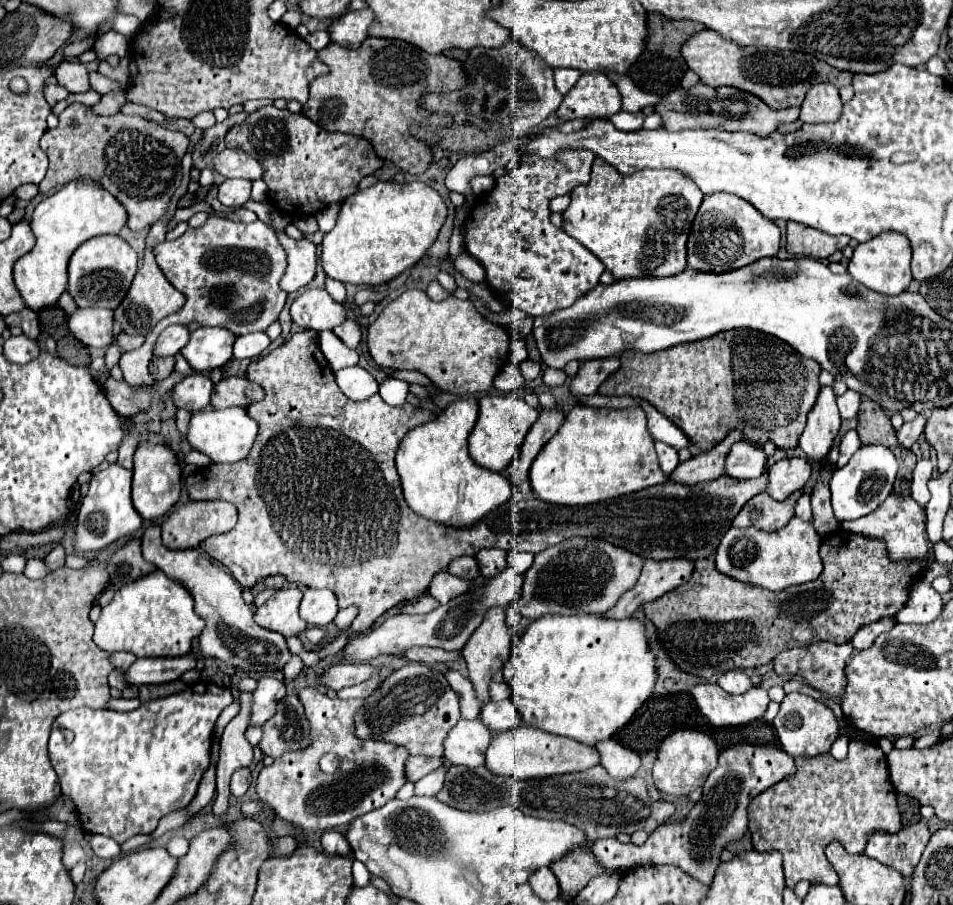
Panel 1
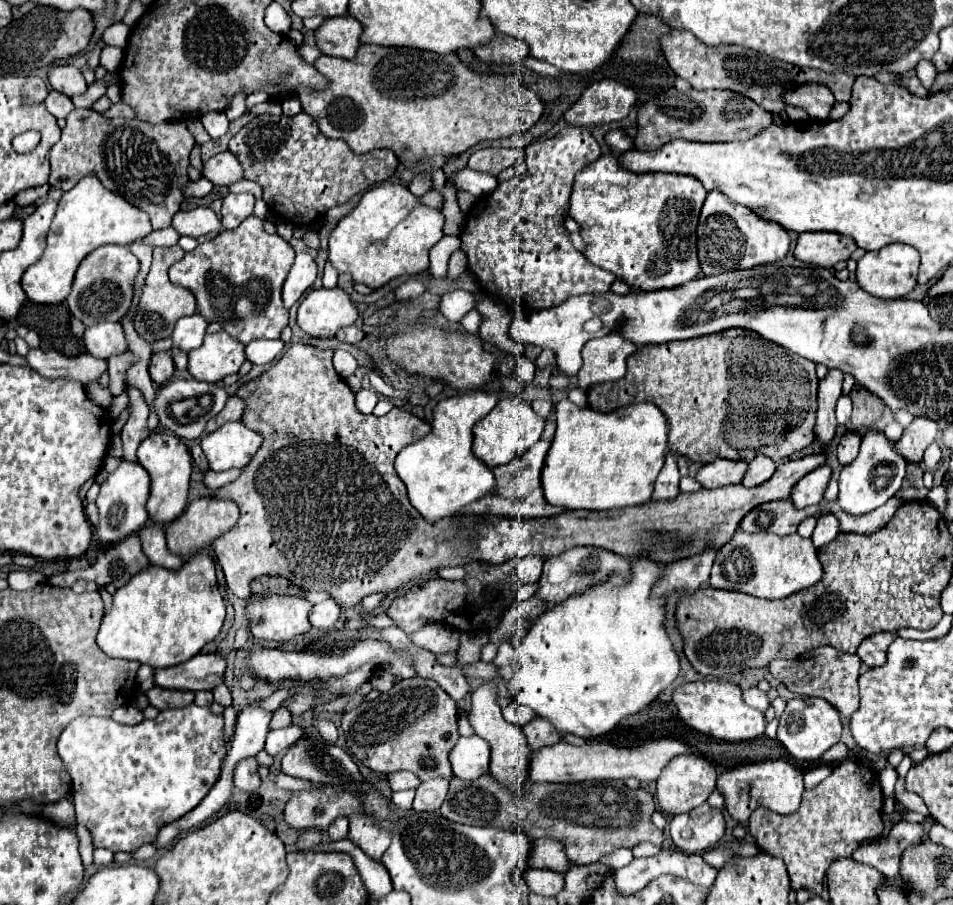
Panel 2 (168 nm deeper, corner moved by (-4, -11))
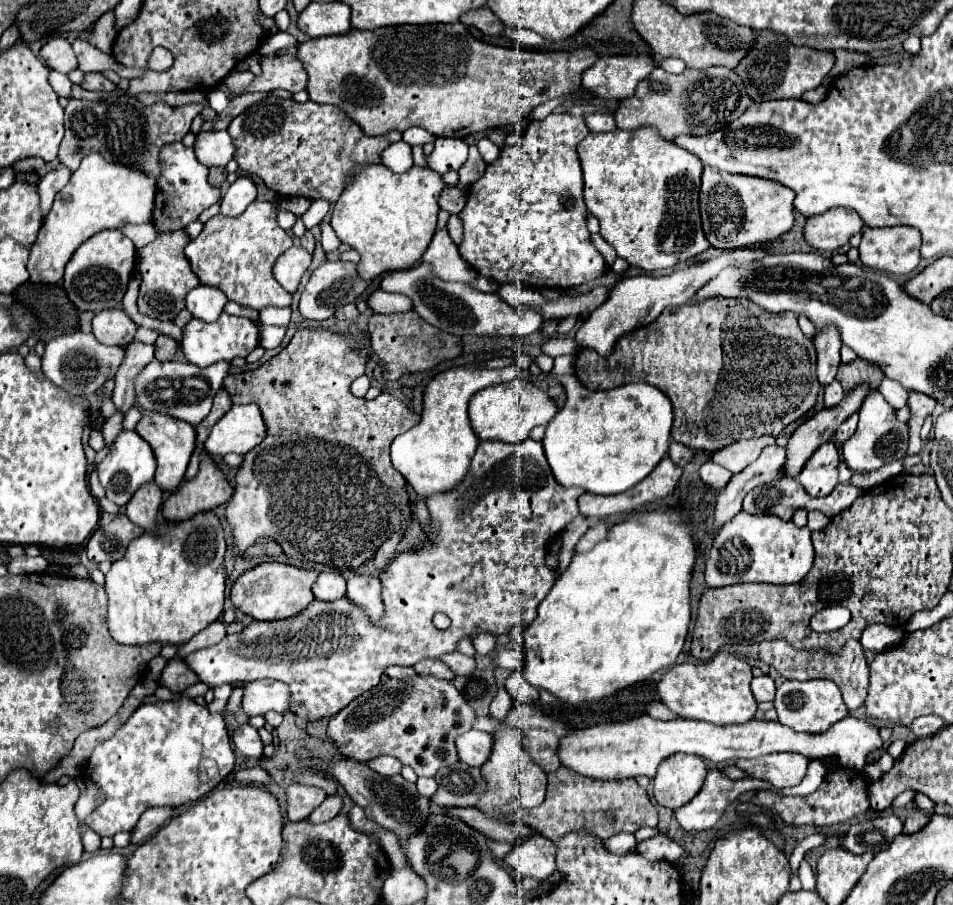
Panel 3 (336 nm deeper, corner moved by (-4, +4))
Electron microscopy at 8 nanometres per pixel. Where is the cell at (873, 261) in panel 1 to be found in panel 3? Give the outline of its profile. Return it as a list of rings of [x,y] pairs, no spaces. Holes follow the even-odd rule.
[[[881,227],[863,229],[859,259],[865,267],[889,275],[909,275],[919,265],[921,237],[915,227]]]

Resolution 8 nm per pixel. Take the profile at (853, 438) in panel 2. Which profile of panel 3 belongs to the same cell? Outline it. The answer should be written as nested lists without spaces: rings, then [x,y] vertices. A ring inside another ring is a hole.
[[[853,413],[847,421],[843,421],[843,423],[841,423],[841,427],[837,429],[835,437],[843,443],[843,441],[847,441],[847,439],[855,433],[855,429],[857,429],[857,413]]]

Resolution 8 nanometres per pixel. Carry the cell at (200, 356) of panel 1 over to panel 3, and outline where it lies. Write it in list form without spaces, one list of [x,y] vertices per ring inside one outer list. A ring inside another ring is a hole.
[[[223,313],[215,323],[203,323],[203,321],[191,319],[183,327],[181,349],[189,363],[193,363],[197,367],[209,367],[217,361],[231,361],[233,357],[247,357],[257,347],[257,343],[259,343],[257,323],[253,323],[251,319],[245,319],[245,317],[235,317],[235,315]]]

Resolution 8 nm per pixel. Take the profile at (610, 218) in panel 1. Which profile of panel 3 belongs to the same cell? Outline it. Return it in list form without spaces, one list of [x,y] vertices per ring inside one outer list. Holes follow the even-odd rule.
[[[621,129],[611,133],[589,133],[579,143],[577,153],[583,169],[583,197],[587,211],[599,219],[599,235],[615,249],[617,257],[643,271],[661,271],[673,269],[689,257],[709,249],[699,219],[699,181],[703,173],[699,157],[659,137],[655,129],[639,129],[635,133]]]

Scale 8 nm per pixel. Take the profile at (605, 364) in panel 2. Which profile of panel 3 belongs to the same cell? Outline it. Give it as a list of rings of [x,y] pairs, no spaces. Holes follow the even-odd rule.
[[[737,249],[719,257],[713,257],[705,263],[697,263],[693,267],[681,269],[681,271],[673,271],[667,277],[627,277],[623,281],[617,283],[617,287],[609,293],[607,301],[597,307],[577,329],[575,333],[575,343],[577,343],[577,351],[579,349],[593,349],[599,355],[607,355],[611,353],[611,349],[615,347],[615,341],[619,339],[619,335],[631,333],[639,327],[645,327],[649,323],[653,323],[661,311],[669,305],[683,305],[687,303],[695,289],[699,289],[705,281],[709,281],[711,277],[715,277],[723,267],[733,265],[733,263],[747,263],[747,261],[755,261],[761,259],[765,255],[765,251],[761,249]]]

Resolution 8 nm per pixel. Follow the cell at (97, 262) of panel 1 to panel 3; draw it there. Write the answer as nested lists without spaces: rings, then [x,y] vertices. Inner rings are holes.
[[[101,231],[89,237],[65,267],[67,297],[83,311],[103,311],[121,307],[131,273],[135,269],[135,245],[121,231]]]

